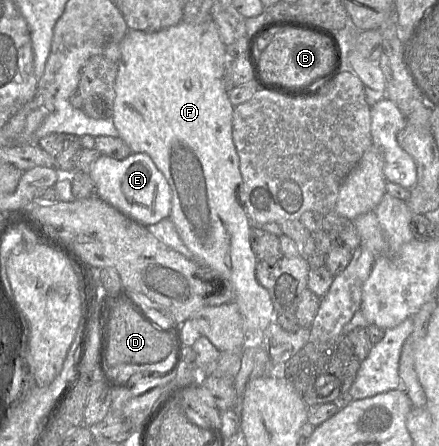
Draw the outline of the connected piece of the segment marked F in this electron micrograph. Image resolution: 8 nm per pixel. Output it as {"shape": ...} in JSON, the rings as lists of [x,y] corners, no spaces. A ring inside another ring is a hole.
{"shape":[[[212,19],[201,24],[181,21],[175,26],[153,33],[128,30],[120,42],[121,58],[118,62],[118,73],[115,81],[115,100],[112,121],[119,132],[119,137],[129,146],[132,153],[148,154],[156,167],[165,176],[172,191],[171,212],[169,217],[174,223],[180,238],[194,254],[196,259],[203,262],[218,275],[217,283],[224,280],[230,284],[233,292],[232,301],[237,304],[244,321],[246,339],[253,339],[253,342],[258,342],[261,345],[261,333],[271,322],[276,322],[277,312],[274,309],[269,292],[256,278],[256,264],[258,259],[253,253],[250,243],[251,220],[238,201],[238,187],[242,182],[242,177],[239,156],[232,136],[234,106],[231,104],[228,92],[224,86],[224,73],[227,62],[225,48],[226,46],[221,40],[219,30]]]}

